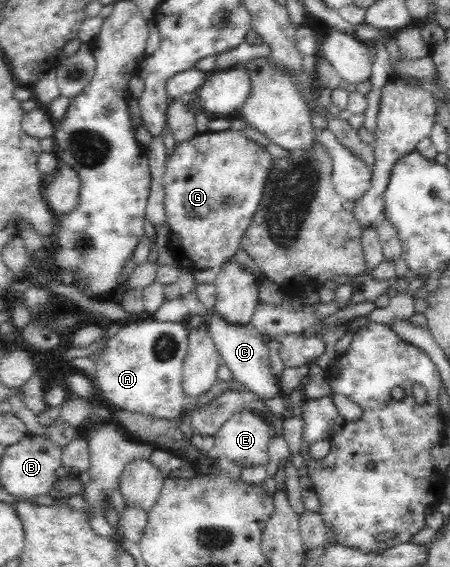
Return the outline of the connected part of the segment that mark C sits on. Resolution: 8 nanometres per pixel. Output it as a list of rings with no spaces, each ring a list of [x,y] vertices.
[[[211,311],[207,327],[213,336],[217,353],[220,355],[222,363],[226,364],[231,373],[229,383],[239,383],[246,391],[255,396],[260,401],[268,401],[274,397],[280,397],[280,384],[278,375],[272,374],[270,370],[269,349],[267,342],[257,329],[250,326],[230,326]]]

